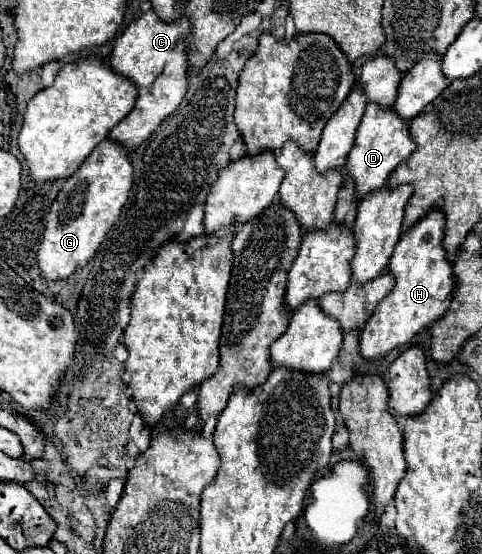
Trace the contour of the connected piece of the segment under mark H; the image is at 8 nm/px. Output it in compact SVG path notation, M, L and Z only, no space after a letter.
M440 208L428 212L408 232L402 234L388 264L388 270L396 276L396 284L378 302L370 320L362 328L360 352L364 358L376 360L388 354L392 348L408 344L420 330L428 328L432 320L438 320L448 310L456 280L452 262L442 246L442 238L444 214Z

